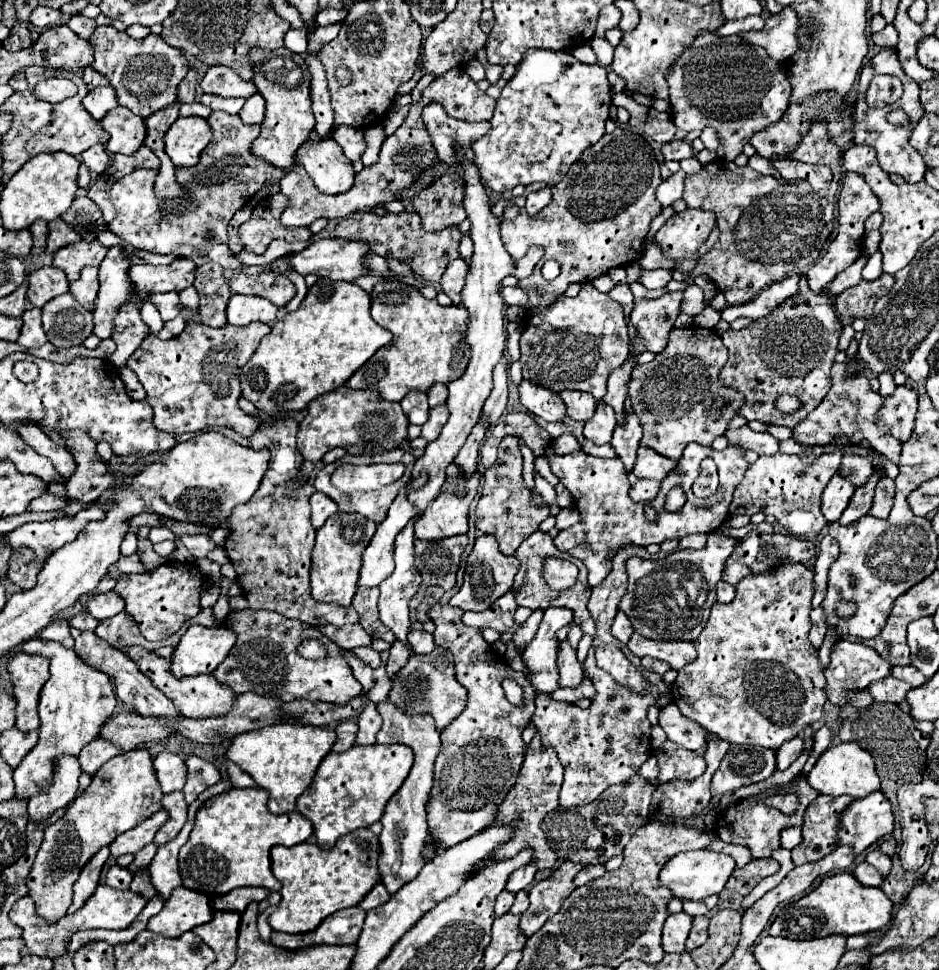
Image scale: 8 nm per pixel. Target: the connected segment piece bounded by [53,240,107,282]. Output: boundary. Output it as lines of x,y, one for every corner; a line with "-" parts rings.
77,242
69,244
55,252
53,266
61,268
71,282
79,280
85,266
99,266
107,254
107,248
101,242

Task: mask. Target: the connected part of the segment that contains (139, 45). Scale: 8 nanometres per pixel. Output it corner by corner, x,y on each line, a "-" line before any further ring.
97,26
91,34
91,44
95,48
95,62
91,68
109,78
111,86
117,90
121,106
147,118
177,100
177,86
185,78
189,64
187,58
179,50
171,48
161,36
149,34
143,40
135,40
113,26

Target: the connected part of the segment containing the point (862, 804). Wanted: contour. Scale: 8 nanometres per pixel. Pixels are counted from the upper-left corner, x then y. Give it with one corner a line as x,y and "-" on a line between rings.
873,792
865,798
855,800
845,812
839,830
837,846
851,846
855,854
861,854
879,838
891,834
895,828
895,816
891,802
883,792

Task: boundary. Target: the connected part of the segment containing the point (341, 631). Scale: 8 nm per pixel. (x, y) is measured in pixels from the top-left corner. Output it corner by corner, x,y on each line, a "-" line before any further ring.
345,624
343,628
319,626
319,630
323,630
329,636
329,640
333,640
341,648
353,650
357,646
371,646
371,636
359,624

